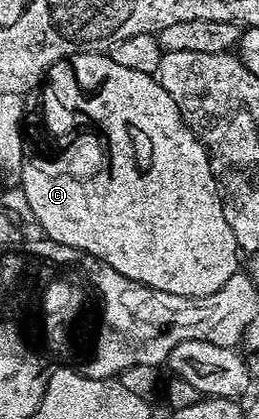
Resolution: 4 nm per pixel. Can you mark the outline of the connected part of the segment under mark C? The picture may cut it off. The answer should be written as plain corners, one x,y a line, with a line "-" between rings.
105,52
96,53
73,53
70,57
60,59
53,65
44,78
44,84
41,86
42,93
42,125
46,130
39,135
38,141
34,141
25,146
24,156
22,159
22,171
20,174
20,186
24,194
28,197
29,206
32,207
32,215
36,225
39,225
52,240
58,245
67,245
70,249
78,249
79,254
87,253
94,257
95,262
103,261
108,263
108,267
112,267
112,271
120,271
120,275
124,275
128,279
132,279
136,283
144,283
148,287
152,287
156,291
172,291
172,295
188,295
189,297
203,297
204,295
212,295
212,291
220,291
220,287
224,287
224,283
228,283
228,279
232,279
232,275
239,272
238,257
240,258
240,250
236,243
236,235
232,235
232,227
228,227
228,219
224,219
224,207
222,206
222,194
218,187
218,178
214,176
212,167
210,166
210,154
206,152
205,145
199,141
198,136
194,134
194,130
186,126
186,120
180,115
180,111
176,107
176,103
172,99
172,95
168,95
168,91
164,91
164,87
158,81
157,76
145,73
144,71
132,71
128,67
123,67
121,63
112,63
112,59

